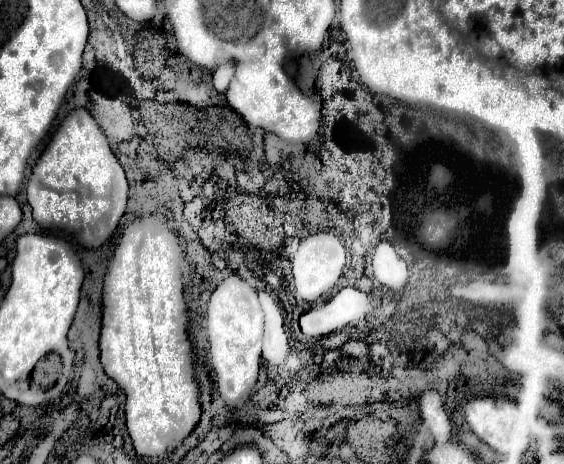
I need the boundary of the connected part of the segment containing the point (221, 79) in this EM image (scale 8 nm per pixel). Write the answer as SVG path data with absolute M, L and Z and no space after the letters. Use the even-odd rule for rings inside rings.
M227 62L225 66L217 68L213 72L213 84L215 84L215 90L217 92L225 92L227 86L229 86L229 80L231 80L231 74L233 74L233 62Z

